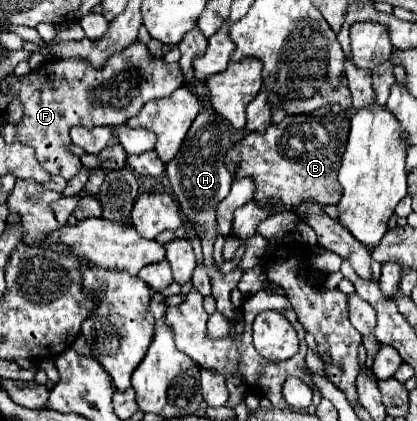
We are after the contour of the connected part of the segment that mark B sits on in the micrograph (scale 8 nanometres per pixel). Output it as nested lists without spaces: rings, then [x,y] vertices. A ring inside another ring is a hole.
[[[325,105],[315,113],[287,115],[279,125],[269,125],[265,133],[249,133],[227,155],[227,169],[237,177],[255,179],[255,201],[271,199],[287,211],[303,199],[315,199],[321,205],[337,205],[343,189],[337,181],[341,155],[349,137],[349,115],[341,105]]]

